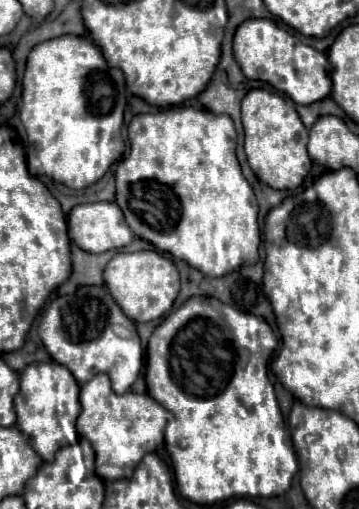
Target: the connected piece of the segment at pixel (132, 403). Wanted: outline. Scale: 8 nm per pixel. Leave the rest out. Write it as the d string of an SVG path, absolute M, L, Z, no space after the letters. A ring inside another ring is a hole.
M96 374L90 382L82 384L79 402L82 410L76 420L77 433L92 444L96 452L96 474L106 482L130 478L144 454L154 452L164 442L164 426L170 412L154 402L148 393L114 394L110 378Z

